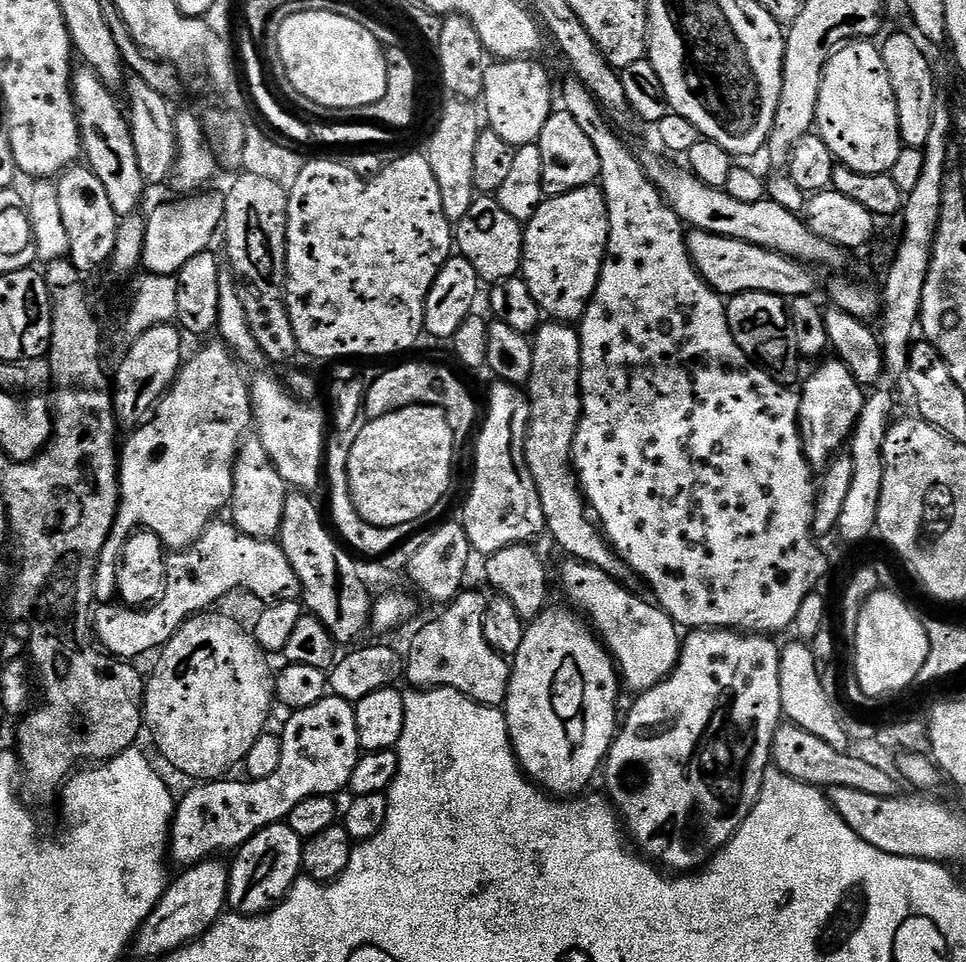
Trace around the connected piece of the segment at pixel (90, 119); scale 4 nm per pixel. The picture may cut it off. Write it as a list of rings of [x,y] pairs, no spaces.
[[[80,66],[75,69],[72,77],[72,97],[76,103],[76,110],[80,113],[80,137],[84,145],[83,159],[87,167],[91,168],[94,174],[98,174],[102,186],[106,186],[106,195],[110,197],[110,202],[114,206],[117,216],[127,218],[137,215],[140,203],[144,200],[146,185],[142,178],[142,170],[138,170],[138,154],[134,154],[134,138],[132,137],[132,127],[128,125],[128,118],[125,109],[116,101],[117,93],[108,88],[94,74],[94,70],[87,66]]]

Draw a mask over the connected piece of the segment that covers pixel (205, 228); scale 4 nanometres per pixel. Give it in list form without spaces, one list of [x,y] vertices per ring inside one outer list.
[[[204,190],[160,204],[144,220],[142,268],[153,276],[176,276],[195,255],[209,251],[224,222],[225,193]]]

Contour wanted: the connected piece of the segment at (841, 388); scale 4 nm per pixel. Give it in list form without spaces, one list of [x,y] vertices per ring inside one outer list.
[[[831,358],[808,381],[805,379],[804,392],[800,397],[800,440],[804,443],[804,456],[812,465],[813,469],[823,470],[833,463],[841,455],[840,447],[851,441],[863,415],[864,402],[866,399],[865,389],[856,381],[852,372],[838,358]]]

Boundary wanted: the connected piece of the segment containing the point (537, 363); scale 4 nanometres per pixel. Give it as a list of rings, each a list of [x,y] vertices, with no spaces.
[[[568,322],[541,323],[534,333],[532,349],[534,370],[526,385],[530,406],[526,466],[534,478],[534,486],[538,486],[538,498],[542,498],[547,535],[552,535],[557,546],[569,552],[573,561],[594,566],[610,574],[619,584],[635,585],[638,580],[636,573],[608,543],[599,523],[590,515],[574,475],[572,447],[584,411],[584,397],[580,394],[582,346],[579,331]]]

